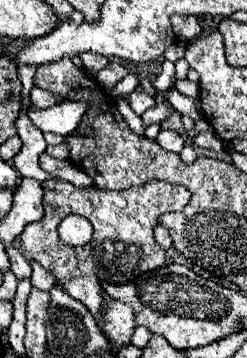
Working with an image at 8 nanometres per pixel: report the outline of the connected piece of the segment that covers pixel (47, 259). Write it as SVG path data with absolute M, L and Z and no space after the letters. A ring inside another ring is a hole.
M48 179L42 183L42 189L44 217L36 223L28 223L20 233L22 253L28 261L38 261L46 271L50 271L56 285L84 303L94 317L104 313L104 281L124 285L132 281L132 275L142 275L164 265L164 251L156 245L152 231L162 213L182 211L192 197L184 185L166 181L148 181L148 185L130 187L126 191L102 191L98 187L80 189L66 181ZM70 213L82 215L92 223L94 237L90 243L82 247L62 245L56 227Z

